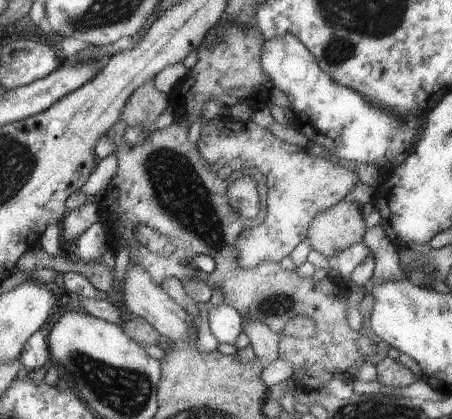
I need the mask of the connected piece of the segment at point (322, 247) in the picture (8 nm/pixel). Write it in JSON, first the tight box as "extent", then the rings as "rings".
{"extent":[305,199,368,258],"rings":[[[342,199],[313,216],[305,238],[312,250],[328,258],[337,250],[362,242],[363,232],[368,231],[361,216],[361,206]]]}

